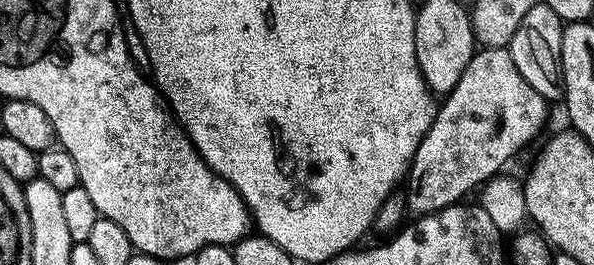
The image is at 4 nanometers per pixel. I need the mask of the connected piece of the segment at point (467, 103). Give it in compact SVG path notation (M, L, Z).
M482 47L475 50L472 61L464 69L456 89L441 100L436 117L424 133L416 149L414 159L410 162L408 172L408 190L406 191L406 209L411 216L431 215L440 209L465 200L469 191L477 192L489 179L503 170L502 167L513 155L518 155L530 141L537 137L546 123L548 101L516 69L509 50L505 47Z

